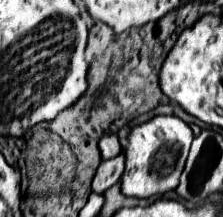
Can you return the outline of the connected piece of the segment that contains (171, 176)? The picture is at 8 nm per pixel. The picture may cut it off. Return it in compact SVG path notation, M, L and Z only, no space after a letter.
M160 115L150 119L146 125L130 129L128 145L124 147L126 163L120 177L120 191L126 197L148 199L152 195L164 195L178 187L180 173L184 169L188 149L192 143L192 129L178 117Z

